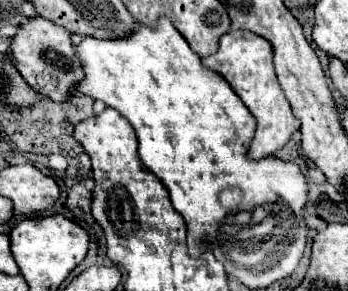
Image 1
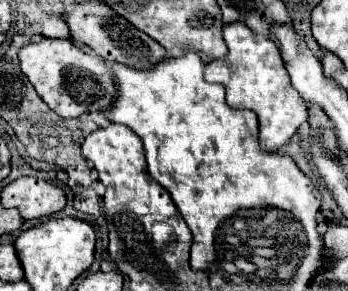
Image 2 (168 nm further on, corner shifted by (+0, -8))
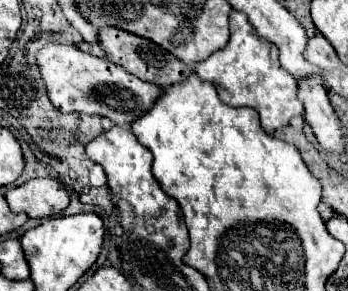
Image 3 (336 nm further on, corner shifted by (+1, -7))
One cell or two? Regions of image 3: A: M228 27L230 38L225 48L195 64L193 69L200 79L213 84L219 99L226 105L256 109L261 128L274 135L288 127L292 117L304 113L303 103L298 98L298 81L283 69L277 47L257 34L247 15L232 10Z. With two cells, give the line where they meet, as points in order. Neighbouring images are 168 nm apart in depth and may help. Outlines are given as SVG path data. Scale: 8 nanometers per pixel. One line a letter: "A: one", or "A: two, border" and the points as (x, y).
A: one

